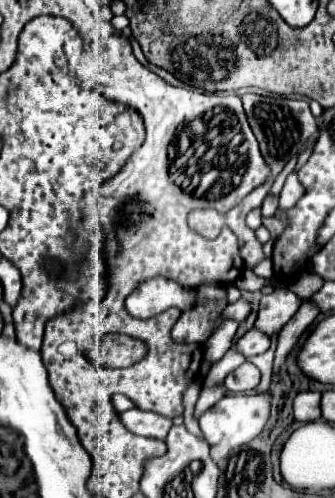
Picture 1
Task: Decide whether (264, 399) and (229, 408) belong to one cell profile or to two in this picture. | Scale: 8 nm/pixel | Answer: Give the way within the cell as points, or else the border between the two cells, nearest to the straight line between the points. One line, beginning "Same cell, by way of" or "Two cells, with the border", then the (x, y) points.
Same cell, by way of (230, 409)

